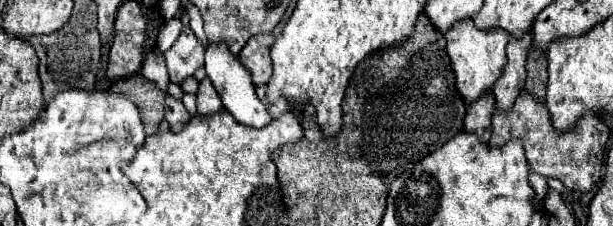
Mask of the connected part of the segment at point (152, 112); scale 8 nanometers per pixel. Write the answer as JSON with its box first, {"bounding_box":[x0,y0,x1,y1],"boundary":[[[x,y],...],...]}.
{"bounding_box":[110,75,164,135],"boundary":[[[134,75],[130,79],[114,81],[110,91],[122,93],[136,103],[146,135],[158,133],[158,125],[164,119],[164,93],[156,85],[146,81],[142,75]]]}

